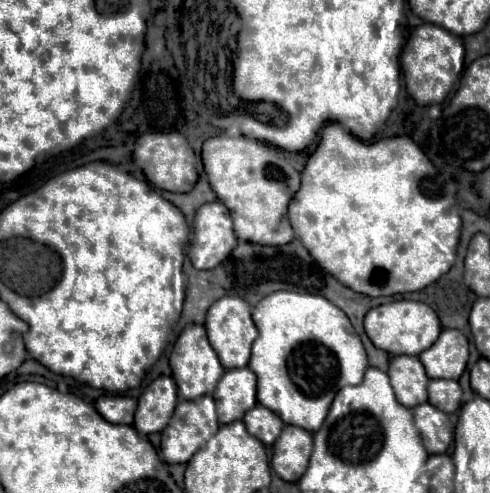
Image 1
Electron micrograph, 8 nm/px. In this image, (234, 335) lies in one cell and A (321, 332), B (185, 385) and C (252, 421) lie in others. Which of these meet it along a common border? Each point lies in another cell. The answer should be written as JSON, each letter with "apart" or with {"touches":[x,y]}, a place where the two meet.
{"A":{"touches":[255,338]},"B":{"touches":[213,348]},"C":"apart"}

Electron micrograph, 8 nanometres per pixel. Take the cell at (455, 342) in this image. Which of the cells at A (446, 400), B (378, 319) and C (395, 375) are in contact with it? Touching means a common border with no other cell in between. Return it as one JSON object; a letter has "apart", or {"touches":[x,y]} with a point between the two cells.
{"A":{"touches":[445,379]},"B":{"touches":[432,343]},"C":{"touches":[423,367]}}

